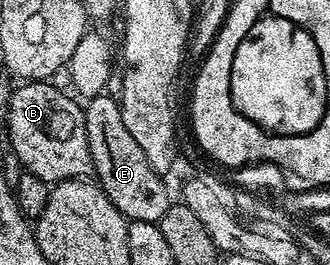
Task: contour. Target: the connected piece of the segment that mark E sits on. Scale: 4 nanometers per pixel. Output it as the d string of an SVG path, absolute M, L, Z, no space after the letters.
M101 94L89 99L83 109L92 171L100 188L110 198L110 202L114 202L125 220L159 224L170 203L168 188L164 185L165 177L156 172L150 162L146 162L146 154L142 154L130 130L126 130L119 99Z

